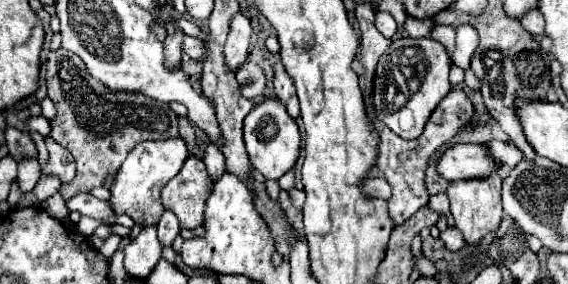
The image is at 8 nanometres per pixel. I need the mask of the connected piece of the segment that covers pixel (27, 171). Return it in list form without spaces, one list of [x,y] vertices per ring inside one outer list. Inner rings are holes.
[[[24,159],[18,163],[18,185],[22,191],[32,191],[34,183],[40,179],[38,159]]]

